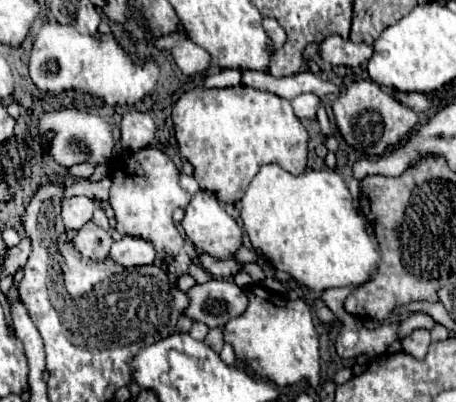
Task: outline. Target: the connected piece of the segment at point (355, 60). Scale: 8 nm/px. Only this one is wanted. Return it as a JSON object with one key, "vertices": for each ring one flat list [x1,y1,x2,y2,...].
{"vertices":[[338,35,324,37,320,41,320,57,332,65,346,65,346,67,358,67,360,63,368,61,372,57,374,49,364,43,350,43,344,41]]}

